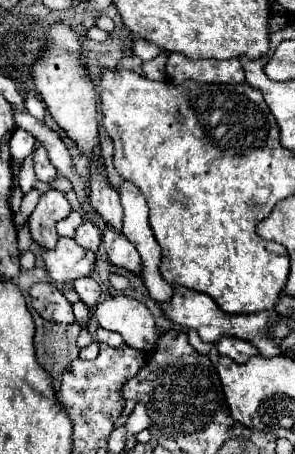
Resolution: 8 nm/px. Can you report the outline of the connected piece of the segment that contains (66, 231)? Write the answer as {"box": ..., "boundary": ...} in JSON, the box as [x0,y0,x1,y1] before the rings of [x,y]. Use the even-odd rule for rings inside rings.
{"box":[56,212,84,238],"boundary":[[[70,212],[70,216],[68,216],[68,218],[64,218],[64,220],[60,220],[60,222],[56,224],[56,230],[58,230],[58,234],[60,234],[60,236],[74,238],[76,228],[78,228],[82,222],[84,222],[84,218],[82,218],[82,214],[80,214],[80,212]]]}

